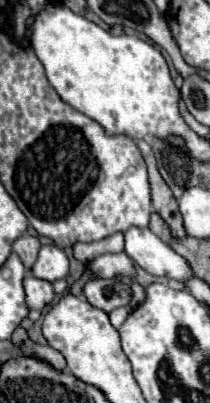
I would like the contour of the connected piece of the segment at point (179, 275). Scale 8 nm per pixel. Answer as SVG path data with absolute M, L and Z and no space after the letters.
M130 228L124 232L124 238L126 238L124 252L146 272L178 282L194 278L186 258L176 254L172 246L154 236L150 228Z

